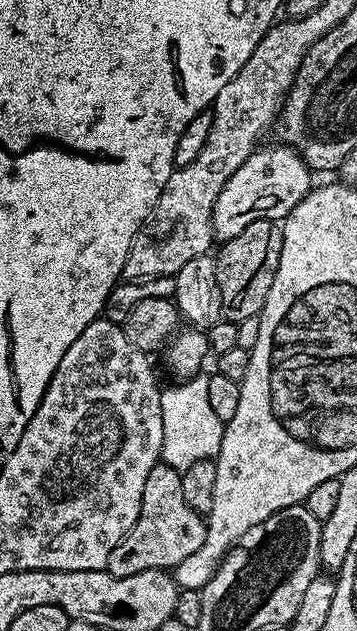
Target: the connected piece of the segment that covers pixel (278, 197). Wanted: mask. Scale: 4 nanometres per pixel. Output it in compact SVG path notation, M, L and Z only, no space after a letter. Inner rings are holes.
M284 145L276 146L262 146L254 151L235 173L231 173L227 185L223 185L223 193L219 193L219 201L215 201L213 210L213 233L218 240L239 237L247 225L260 219L284 220L314 186L314 176L302 161L301 154Z

